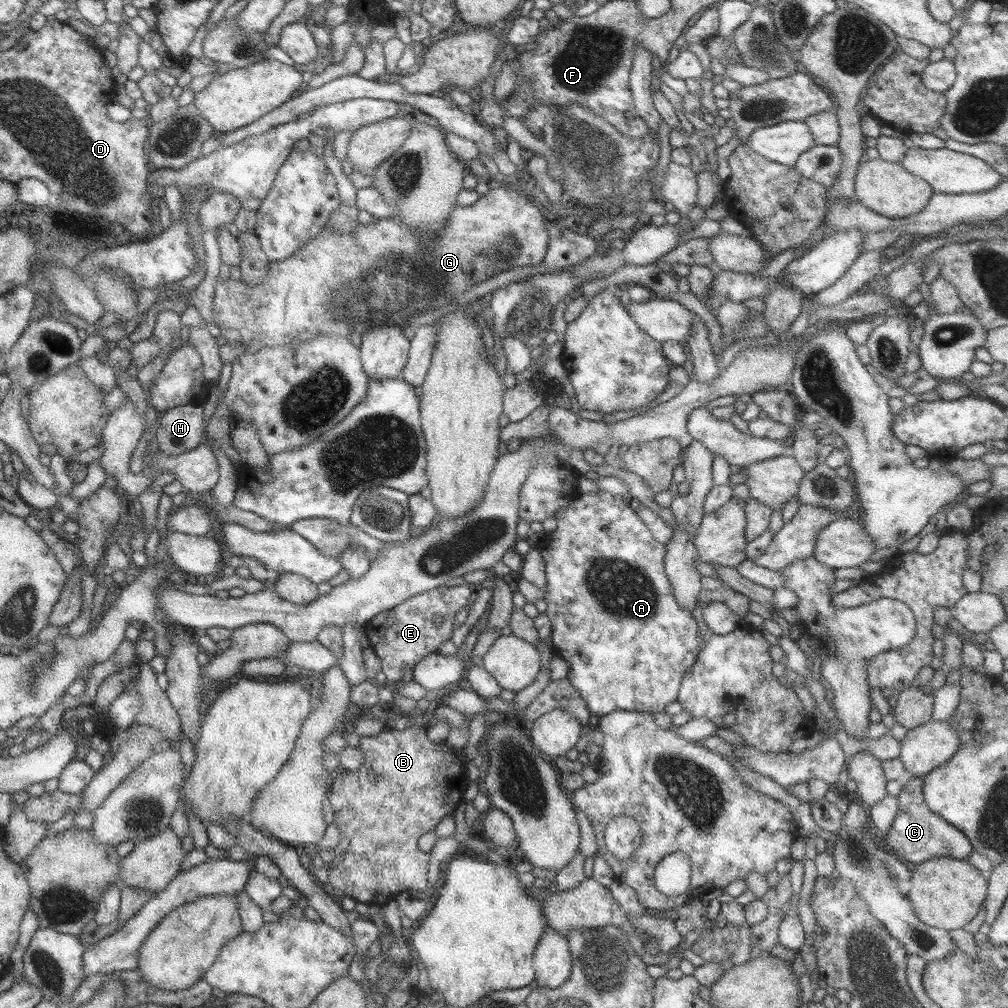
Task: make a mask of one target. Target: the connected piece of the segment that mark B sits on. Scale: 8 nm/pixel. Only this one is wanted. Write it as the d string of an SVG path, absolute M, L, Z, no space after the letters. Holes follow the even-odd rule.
M421 723L402 730L385 727L375 736L361 735L356 747L363 755L363 764L357 770L336 773L326 792L327 802L333 810L332 822L339 830L341 841L339 848L318 851L325 864L333 862L334 855L340 854L339 862L326 870L327 883L355 901L377 906L382 906L397 893L429 893L434 888L426 878L429 858L415 844L421 834L433 830L441 819L453 814L456 806L462 806L463 792L468 783L465 764L457 758L455 748L427 740ZM369 774L373 774L375 780L369 780Z

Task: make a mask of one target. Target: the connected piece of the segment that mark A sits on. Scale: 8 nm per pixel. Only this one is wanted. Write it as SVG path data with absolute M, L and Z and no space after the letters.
M595 492L595 494L583 494L579 495L573 500L566 508L561 508L559 511L555 512L554 515L555 521L557 521L557 526L555 526L555 530L553 532L542 534L539 542L534 546L535 549L538 550L538 554L541 556L541 559L544 563L544 576L545 576L545 592L544 592L544 602L546 604L546 610L544 611L545 616L547 616L550 624L550 635L549 639L553 648L557 650L557 654L563 658L563 660L567 663L567 680L569 680L573 690L581 696L581 700L585 702L587 706L587 710L589 710L590 714L595 714L595 716L602 717L607 713L613 711L631 711L631 712L640 712L640 713L661 713L663 712L663 707L665 705L675 701L675 697L677 697L677 691L679 690L679 683L681 683L681 677L683 677L683 673L687 670L687 667L690 667L694 660L696 659L696 654L698 650L701 648L704 640L700 640L699 628L697 628L697 622L691 617L691 613L681 609L679 607L679 603L675 600L673 596L673 591L671 585L667 581L666 575L664 574L664 557L666 556L666 548L663 544L658 544L649 533L649 530L646 528L646 525L637 517L637 514L633 509L630 508L630 505L627 501L623 501L605 492Z

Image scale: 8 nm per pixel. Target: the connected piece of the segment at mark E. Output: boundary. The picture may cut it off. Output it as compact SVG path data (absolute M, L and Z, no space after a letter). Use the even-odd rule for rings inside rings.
M466 583L452 587L441 585L411 596L363 624L364 636L381 662L381 674L385 676L386 682L397 681L405 670L411 670L421 658L435 653L445 640L450 640L454 628L453 616L463 606L471 604L474 589ZM435 614L442 618L439 626L433 625Z

